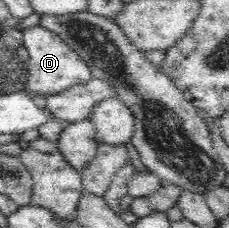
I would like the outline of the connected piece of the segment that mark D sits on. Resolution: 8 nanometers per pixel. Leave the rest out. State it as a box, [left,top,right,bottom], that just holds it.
[23,25,93,97]

